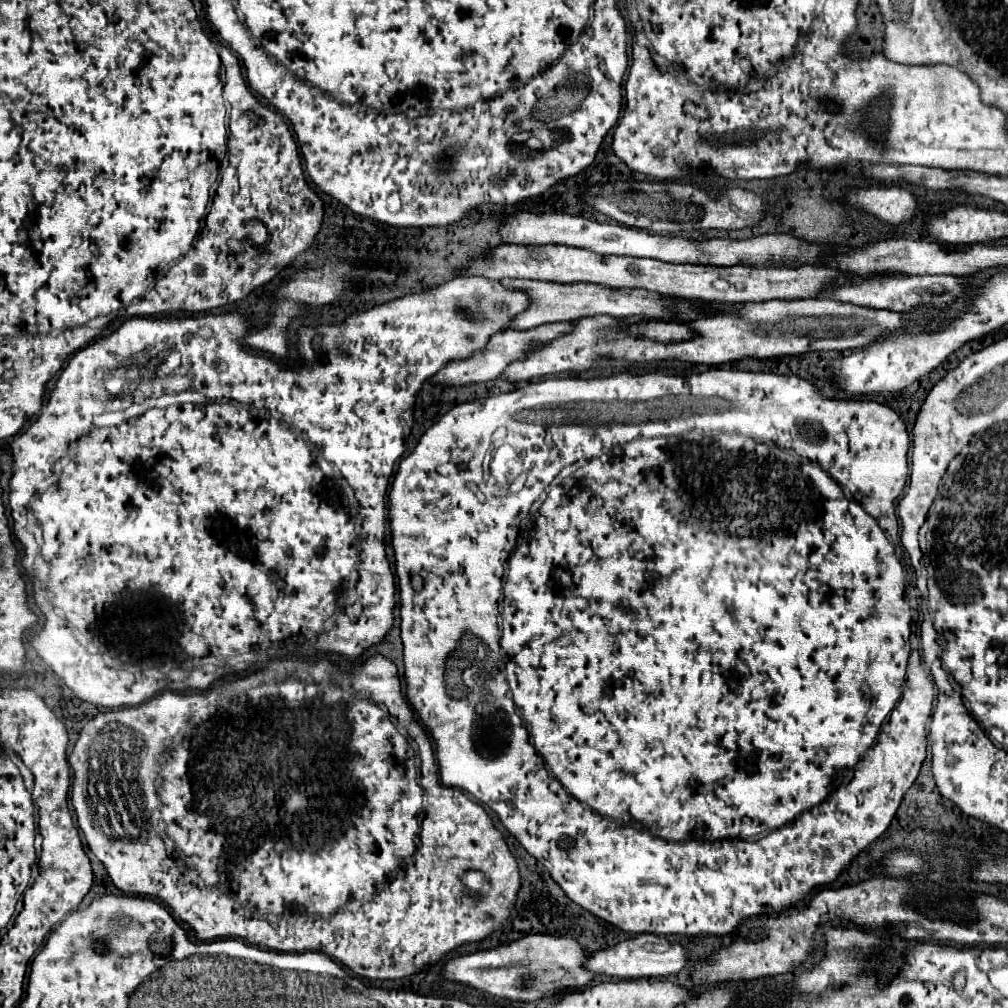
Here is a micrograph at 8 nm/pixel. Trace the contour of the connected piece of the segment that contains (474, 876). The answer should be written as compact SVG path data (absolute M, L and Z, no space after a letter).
M466 872L466 876L464 876L464 886L466 886L470 892L480 892L480 890L482 890L482 884L484 884L482 872Z

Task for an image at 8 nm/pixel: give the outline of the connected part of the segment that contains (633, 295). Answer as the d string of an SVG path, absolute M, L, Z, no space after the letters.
M502 278L500 284L508 290L518 290L524 292L530 300L530 306L516 314L510 320L512 330L528 330L540 324L550 324L550 322L568 322L568 320L578 320L582 316L596 316L596 314L610 314L616 318L632 316L632 314L644 314L650 318L664 318L668 316L666 310L666 300L674 300L662 294L638 290L638 288L610 288L610 286L600 286L600 284L590 284L590 282L574 282L574 284L556 284L556 282L534 282L534 280L512 280L512 278Z

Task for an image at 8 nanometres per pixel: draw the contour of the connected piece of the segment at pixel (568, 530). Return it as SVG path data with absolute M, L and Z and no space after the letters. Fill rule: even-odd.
M714 368L714 370L708 370L708 372L702 372L702 374L692 374L692 376L688 376L688 378L682 378L682 376L666 376L666 374L658 374L658 372L650 372L650 374L640 374L640 375L634 375L634 374L617 374L617 375L613 375L613 376L610 376L610 378L590 378L590 380L582 380L582 378L550 378L550 380L542 380L542 382L528 382L528 384L526 384L526 386L522 386L522 388L518 388L518 390L512 390L512 392L506 392L506 394L498 394L498 396L490 396L490 398L480 398L480 400L474 400L474 402L464 402L464 404L458 404L458 406L454 406L454 408L452 408L452 410L450 410L450 412L446 412L446 413L445 413L445 414L444 414L444 415L442 415L442 418L439 418L439 419L438 419L438 422L436 422L436 424L434 424L434 426L432 426L432 428L430 428L430 430L428 430L428 432L426 432L426 434L424 434L424 436L422 436L422 438L420 438L420 442L418 442L418 446L416 446L416 448L414 448L414 452L412 452L412 454L410 454L410 456L406 456L406 458L404 458L404 460L402 460L402 462L400 462L400 466L398 466L398 472L396 472L396 476L394 476L394 484L392 484L392 490L390 490L390 512L388 512L388 514L390 514L390 528L392 528L392 546L394 546L394 552L396 552L396 576L398 576L398 588L400 588L400 620L402 620L402 624L400 624L400 630L402 630L402 642L404 642L404 666L406 666L406 684L408 684L408 700L410 700L410 704L412 704L412 706L414 706L414 708L416 708L416 712L418 712L418 714L420 714L420 718L422 718L422 722L424 722L424 726L426 726L426 728L428 728L428 730L430 730L430 732L432 732L432 736L434 736L434 740L436 740L436 756L438 756L438 764L440 764L440 776L442 776L442 782L444 782L444 784L446 784L446 786L452 786L452 788L460 788L460 790L464 790L464 792L468 792L468 794L470 794L470 796L474 796L474 798L476 798L476 800L480 800L480 802L484 802L484 804L486 804L486 806L488 806L488 808L492 808L492 810L494 810L494 812L496 812L496 814L498 814L498 818L500 818L500 822L502 822L502 824L504 824L504 826L506 826L506 830L508 830L508 832L510 832L510 834L514 834L514 838L516 838L516 840L518 840L518 842L520 842L520 844L522 844L522 846L524 846L524 848L526 848L526 850L528 850L528 852L530 852L530 854L532 854L532 856L534 856L534 858L536 858L536 860L540 860L540 862L542 862L542 864L544 864L544 866L546 866L546 870L548 870L548 872L550 872L550 876L552 876L552 878L554 878L554 880L556 880L556 882L558 882L558 884L560 884L560 888L562 888L562 890L564 890L564 892L566 892L566 896L568 896L568 898L570 898L570 900L572 900L572 902L576 902L576 904L578 904L578 906L582 906L582 908L584 908L584 910L588 910L588 912L592 912L592 914L594 914L594 916L598 916L598 918L602 918L602 920L606 920L606 922L610 922L610 924L614 924L614 926L618 926L618 928L620 928L620 930L624 930L624 932L632 932L632 934L640 934L640 932L652 932L652 934L688 934L688 936L696 936L696 934L726 934L726 932L732 932L732 930L734 930L734 928L736 928L736 926L738 926L738 924L740 924L740 922L742 922L742 920L744 920L744 918L750 918L750 916L754 916L754 914L760 914L760 906L764 906L764 908L770 908L770 910L774 910L774 912L780 912L780 910L784 910L784 908L786 908L786 906L792 906L792 904L796 904L796 902L798 902L798 900L802 900L802 898L804 898L804 896L806 896L806 894L808 894L808 892L810 892L810 890L812 890L812 888L816 888L816 886L820 886L820 884L828 884L828 882L832 882L832 880L834 880L834 878L836 878L836 876L838 876L838 874L840 874L840 870L842 870L842 868L844 868L844 866L848 866L848 864L850 864L850 860L852 860L852 858L854 858L854 856L858 856L858 854L860 854L860 852L862 852L862 850L864 850L864 848L866 848L866 846L868 846L868 844L870 844L870 842L874 842L874 840L876 840L876 838L878 838L878 836L882 836L882 834L884 834L884 832L886 832L886 828L888 828L888 826L890 826L890 822L892 822L892 818L894 818L894 814L896 814L896 810L898 810L898 806L900 806L900 802L902 802L902 796L904 796L904 794L906 794L906 790L908 790L908 788L910 788L910 786L912 786L912 784L914 784L914 780L916 780L916 778L918 778L918 772L920 772L920 768L921 768L921 766L922 766L922 762L924 762L924 758L926 758L926 746L928 746L928 721L927 721L927 720L930 720L930 718L931 718L931 715L932 715L932 712L933 712L933 707L934 707L934 701L935 701L935 699L936 699L936 696L937 696L937 689L936 689L936 686L935 686L935 683L934 683L934 681L933 681L933 678L932 678L932 677L931 677L931 675L930 675L930 674L926 674L926 668L924 668L924 666L922 666L922 660L920 660L920 652L919 652L919 650L912 650L912 652L910 652L910 640L908 640L908 638L910 638L910 624L912 624L912 612L910 612L910 606L908 606L908 598L906 598L906 582L904 582L904 574L902 574L902 566L900 566L900 562L898 562L898 558L896 558L896 552L894 552L894 546L892 546L892 544L890 544L890 542L900 542L900 540L898 540L898 518L896 518L896 506L894 506L894 502L896 502L896 498L898 498L898 496L900 496L900 492L902 492L902 490L904 490L904 484L906 484L906 476L908 476L908 446L910 446L910 438L908 438L908 432L906 432L906 426L904 426L904 422L902 422L902 420L900 420L900 418L898 418L898 414L896 414L896 412L894 412L894 410L890 410L890 408L888 408L888 406L884 406L884 404L878 404L878 402L868 402L868 400L830 400L830 398L824 398L824 396L820 396L820 394L818 394L818 390L816 390L816 388L814 388L814 386L812 386L812 384L810 384L810 382L806 382L806 380L802 380L802 378L798 378L798 376L778 376L778 374L764 374L764 372L742 372L742 370L720 370L720 368ZM500 426L504 426L504 428L506 428L506 430L508 430L508 434L510 434L510 446L512 446L512 448L514 448L514 450L516 450L516 452L518 452L518 456L520 456L520 458L522 458L522 464L524 464L524 470L528 470L528 472L526 472L526 474L528 474L528 478L526 478L526 484L524 484L524 488L522 488L522 490L520 490L520 492L518 492L518 494L508 494L508 488L510 488L510 484L512 484L512 480L508 480L508 482L506 482L506 492L504 492L504 488L498 488L498 484L496 484L496 482L494 482L494 478L490 478L490 480L484 480L484 468L482 468L482 462L484 462L484 456L486 456L486 452L488 452L488 446L490 446L490 438L492 438L492 434L494 434L494 430L496 430L496 428L500 428ZM796 452L802 452L802 456L810 456L810 460L814 460L814 462L818 462L818 464L820 464L820 468L818 468L818 464L810 464L810 460L808 460L808 458L802 458L802 456L798 456L798 454L796 454ZM580 458L590 458L590 460L586 460L586 464L584 464L584 466L580 466L580 468L578 468L578 470L576 470L576 472L572 472L572 474L570 474L570 476L566 476L566 478L564 478L564 480L562 480L562 482L560 482L560 484L558 484L558 486L552 486L552 488L550 488L550 492L548 492L548 494L546 494L546 498L544 498L544 502L542 502L542 504L540 504L540 508L538 508L538 512L536 512L536 514L534 514L534 516L532 516L532 526L530 526L530 530L526 530L526 532L524 532L524 536L522 536L522 540L521 540L521 535L520 535L520 526L519 526L519 536L516 536L516 532L518 532L518 524L520 524L520 516L526 516L526 514L528 514L528 512L530 512L530 508L532 508L532 504L534 504L534 502L536 502L536 500L538 500L538 498L540 498L540 495L541 495L541 494L542 494L542 490L544 490L544 488L546 488L546 486L548 486L548 484L550 484L550 482L552 482L552 480L554 480L554 478L556 478L556 474L558 474L558 472L560 472L560 470L562 470L562 468L564 468L564 466L568 466L568 464L574 464L574 462L576 462L576 460L580 460ZM738 468L740 468L740 470L742 470L742 472L750 472L750 480L742 480L742 472L736 472L736 474L734 474L734 472L728 472L728 470L738 470ZM842 490L844 490L844 492L846 492L846 494L848 494L848 492L850 492L850 494L852 494L852 498L854 498L854 500L848 500L848 498L846 498L846 496L844 496L844 492L842 492ZM814 574L816 574L816 580L814 580L814 582L812 582L812 580L810 580L810 576L814 576ZM530 734L532 734L532 740L534 740L534 746L536 746L536 748L538 748L538 752L540 752L540 756L542 756L542 758L544 758L544 760L546 760L546 762L548 762L548 766L550 766L550 770L552 770L552 772L554 772L554 776L556 776L556 778L558 778L558 780L560 780L560 782L562 782L562 784L558 784L558 780L556 780L556 778L552 778L552 776L550 776L550 774L548 774L548 770L546 770L546 768L540 768L540 766L542 766L542 762L544 762L544 760L542 760L542 758L540 758L540 756L538 756L538 752L536 752L536 748L534 748L534 746L532 746L532 744L530 744ZM854 766L856 766L856 770L854 770L854 778L852 778L852 780L850 780L850 782L848 782L848 784L843 784L843 785L840 785L840 786L839 786L839 787L838 787L838 788L837 788L837 789L836 789L836 790L835 790L835 789L834 789L834 784L836 784L836 782L834 782L834 780L836 780L836 778L838 778L838 776L840 776L840 774L842 774L842 772L844 772L844 770L850 770L850 768L854 768ZM604 816L610 816L610 818L614 818L614 820L624 820L624 822L634 822L634 824L636 824L636 826L646 826L646 828L648 828L648 830L650 830L650 832L654 832L654 834L656 834L656 832L658 832L658 836L660 836L660 838L658 838L658 836L652 836L652 834L650 834L650 832L640 832L640 830L634 830L634 828L630 828L630 826L632 826L632 825L631 825L631 824L627 824L627 825L629 825L629 826L623 826L623 825L620 825L620 824L616 824L616 822L614 822L614 820L610 820L610 818L604 818ZM776 828L778 828L778 832L770 832L770 834L768 834L768 836L764 836L764 838L758 838L758 840L748 840L748 838L750 838L750 836L756 836L756 834L762 834L762 832L766 832L766 830L776 830Z

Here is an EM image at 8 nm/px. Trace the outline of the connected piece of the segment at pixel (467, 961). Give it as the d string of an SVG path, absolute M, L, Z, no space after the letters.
M530 934L508 946L452 958L444 964L442 976L448 982L470 986L498 998L506 998L510 1002L534 1002L542 996L562 994L590 984L594 976L580 968L586 956L590 954L568 936L558 938L546 934Z

